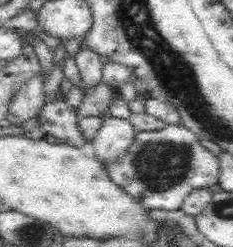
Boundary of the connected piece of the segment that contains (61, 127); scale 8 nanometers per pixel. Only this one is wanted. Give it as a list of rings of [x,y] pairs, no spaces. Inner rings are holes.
[[[57,92],[55,98],[43,99],[43,106],[34,118],[45,135],[59,138],[63,145],[79,149],[91,141],[81,133],[76,110],[67,104],[61,92]]]

